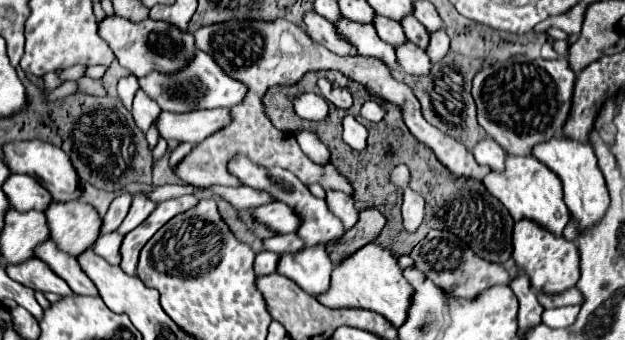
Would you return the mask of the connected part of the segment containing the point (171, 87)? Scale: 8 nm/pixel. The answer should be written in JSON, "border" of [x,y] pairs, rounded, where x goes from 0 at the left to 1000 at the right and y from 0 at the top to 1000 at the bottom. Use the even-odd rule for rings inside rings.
{"border":[[[314,153],[310,171],[291,206],[275,218],[243,206],[240,218],[221,229],[221,247],[234,271],[234,282],[253,300],[256,324],[269,324],[269,329],[307,329],[320,318],[368,318],[384,306],[394,282],[394,253],[381,247],[381,235],[349,206],[349,188],[342,188],[342,176],[336,176],[330,153]]]}

